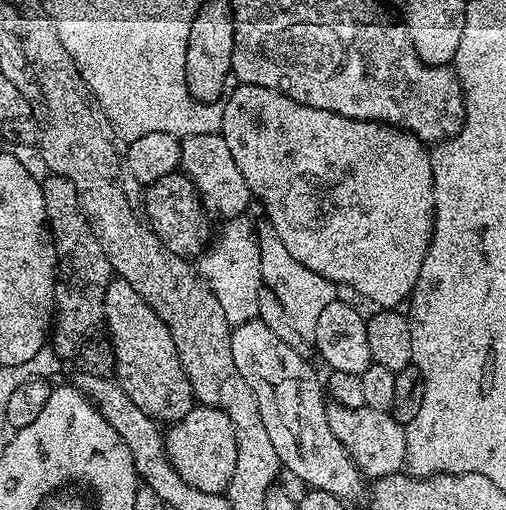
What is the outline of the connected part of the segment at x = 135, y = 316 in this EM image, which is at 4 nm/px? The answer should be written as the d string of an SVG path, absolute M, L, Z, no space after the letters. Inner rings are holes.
M114 276L107 284L105 297L104 329L115 352L115 380L131 396L138 408L143 408L158 424L172 424L183 420L195 405L191 380L183 372L179 352L175 352L175 340L167 332L167 324L155 316L151 304L127 284L127 280Z

